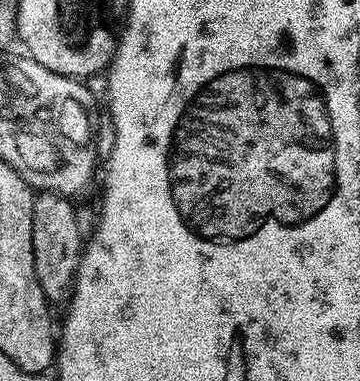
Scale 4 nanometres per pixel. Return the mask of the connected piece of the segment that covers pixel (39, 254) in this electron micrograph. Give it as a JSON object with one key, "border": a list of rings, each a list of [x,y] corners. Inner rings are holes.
{"border":[[[37,192],[32,199],[32,246],[34,247],[34,271],[38,275],[38,283],[46,295],[49,306],[63,306],[72,296],[72,284],[78,271],[82,240],[80,241],[80,221],[72,210],[73,202],[56,193]]]}

